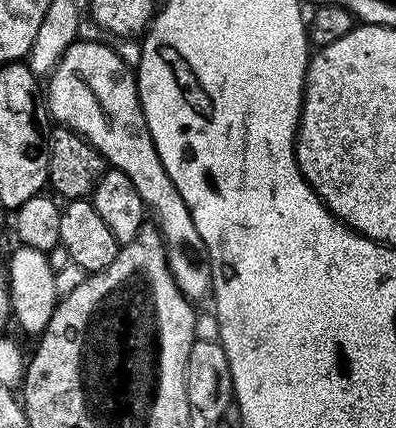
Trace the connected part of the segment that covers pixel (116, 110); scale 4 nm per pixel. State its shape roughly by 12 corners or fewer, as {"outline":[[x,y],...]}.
{"outline":[[75,41],[45,109],[125,171],[198,303],[211,261],[143,118],[137,73]]}

